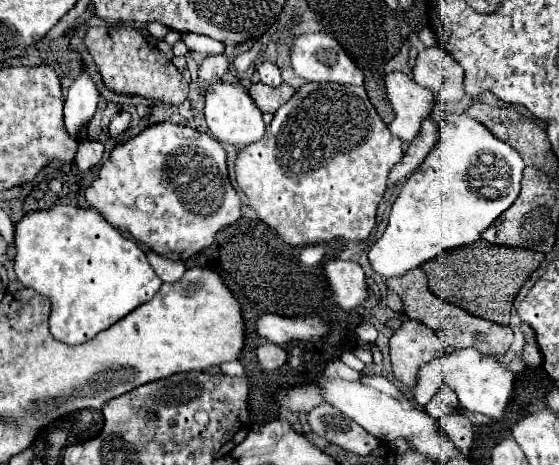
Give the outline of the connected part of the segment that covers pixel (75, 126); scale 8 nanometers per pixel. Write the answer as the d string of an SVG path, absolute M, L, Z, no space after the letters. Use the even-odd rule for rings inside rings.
M80 72L78 80L74 80L74 84L70 86L64 102L64 122L72 138L80 140L82 128L90 124L90 120L96 114L96 106L98 106L98 90L92 78L86 72Z

